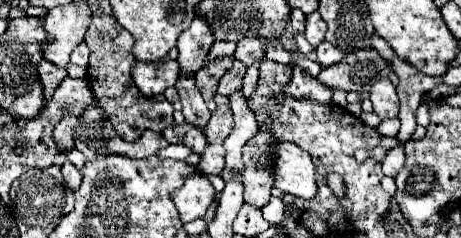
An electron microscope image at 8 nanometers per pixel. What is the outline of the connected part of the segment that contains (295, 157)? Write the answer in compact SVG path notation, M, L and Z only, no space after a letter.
M278 142L272 150L272 170L274 186L282 192L294 194L298 198L314 198L318 186L314 182L316 170L312 158L306 150L298 148L294 142Z

